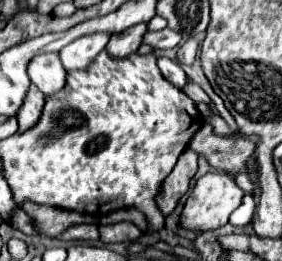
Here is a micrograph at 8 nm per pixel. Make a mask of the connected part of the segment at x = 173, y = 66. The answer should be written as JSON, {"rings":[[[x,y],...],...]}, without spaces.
{"rings":[[[158,58],[158,66],[160,72],[166,80],[170,80],[172,84],[176,84],[176,88],[182,88],[186,84],[186,74],[182,70],[182,66],[170,58]]]}

